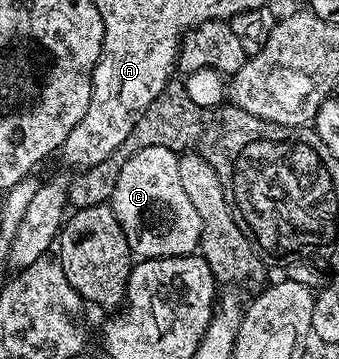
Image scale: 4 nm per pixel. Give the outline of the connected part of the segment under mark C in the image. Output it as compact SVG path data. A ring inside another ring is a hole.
M151 145L147 149L139 149L121 166L119 181L115 181L115 193L111 206L123 233L127 237L127 245L134 256L141 259L162 259L176 255L191 255L198 250L201 241L201 222L199 213L195 213L195 205L191 205L191 197L183 189L179 181L178 152Z

